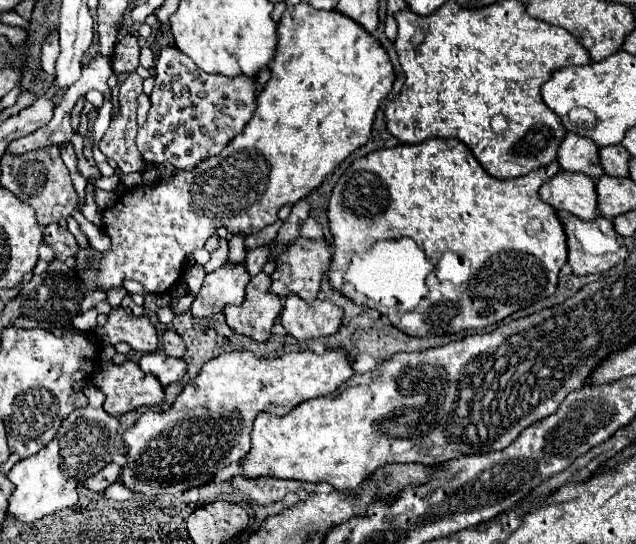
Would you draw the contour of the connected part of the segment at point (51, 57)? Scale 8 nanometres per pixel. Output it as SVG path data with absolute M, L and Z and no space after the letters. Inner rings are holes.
M49 30L45 41L41 48L41 63L43 70L51 75L55 76L55 62L59 55L59 35L55 30Z

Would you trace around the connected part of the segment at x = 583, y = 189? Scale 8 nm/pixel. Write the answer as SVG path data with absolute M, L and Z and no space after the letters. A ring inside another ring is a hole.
M559 172L539 188L539 198L555 210L565 210L581 220L593 220L597 212L595 182L583 174Z

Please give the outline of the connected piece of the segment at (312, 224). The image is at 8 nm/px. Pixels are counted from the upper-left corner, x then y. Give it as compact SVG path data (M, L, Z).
M307 218L307 222L301 224L299 236L307 238L307 240L319 240L319 238L323 238L323 232L321 232L321 226L315 222L315 218Z

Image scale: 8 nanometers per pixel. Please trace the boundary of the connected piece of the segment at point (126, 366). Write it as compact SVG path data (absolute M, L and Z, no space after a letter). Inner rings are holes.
M99 362L99 366L95 368L91 380L105 394L103 408L111 416L121 416L121 414L137 410L141 406L157 406L165 398L163 386L155 378L143 374L143 370L135 362L123 362L119 366L113 364L113 362Z

